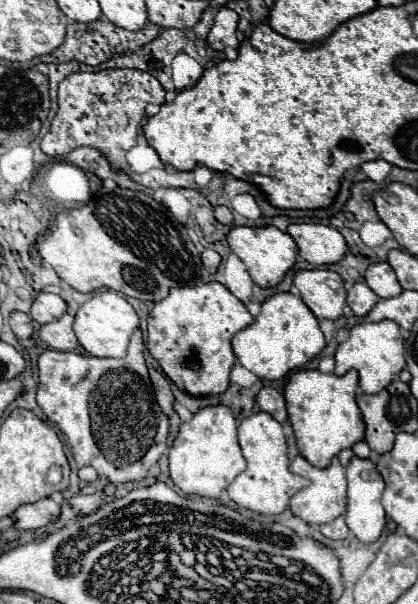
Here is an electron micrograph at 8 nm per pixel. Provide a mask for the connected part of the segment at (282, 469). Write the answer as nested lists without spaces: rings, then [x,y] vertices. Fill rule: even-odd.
[[[254,412],[244,418],[238,426],[240,448],[248,462],[248,468],[236,476],[236,480],[228,486],[228,496],[242,508],[248,508],[258,514],[282,514],[288,508],[290,498],[302,490],[308,480],[296,476],[288,470],[288,454],[286,454],[286,438],[282,424],[276,422],[268,412]]]

